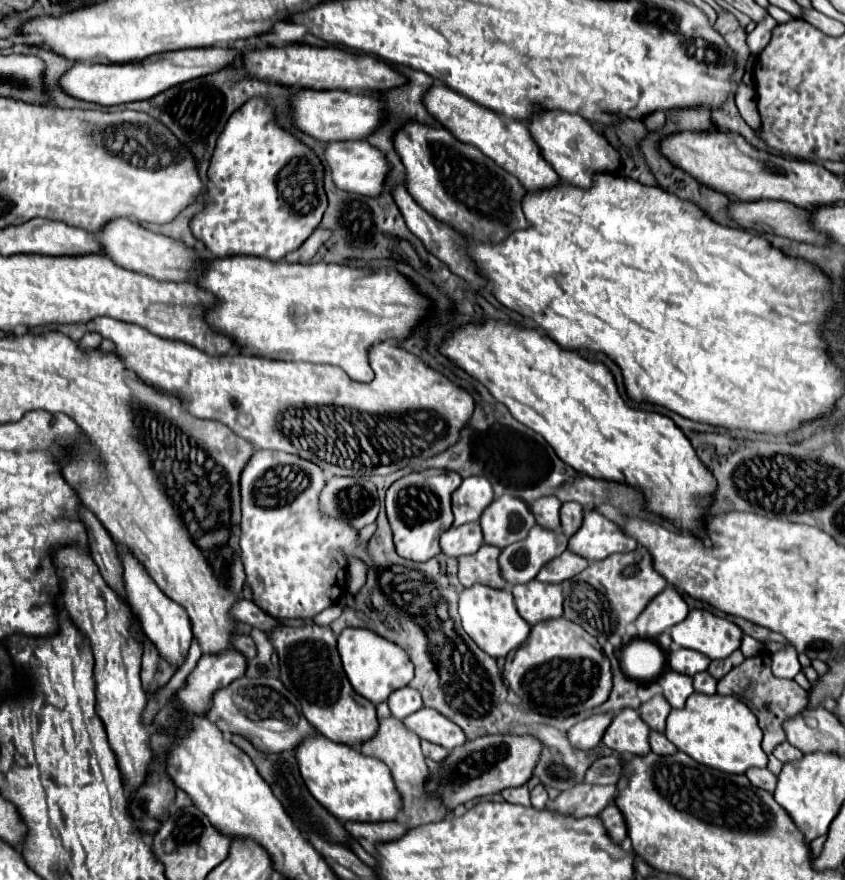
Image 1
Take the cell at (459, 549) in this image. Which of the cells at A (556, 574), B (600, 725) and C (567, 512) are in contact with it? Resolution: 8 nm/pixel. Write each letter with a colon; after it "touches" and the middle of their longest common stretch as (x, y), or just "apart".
A: apart
B: apart
C: apart

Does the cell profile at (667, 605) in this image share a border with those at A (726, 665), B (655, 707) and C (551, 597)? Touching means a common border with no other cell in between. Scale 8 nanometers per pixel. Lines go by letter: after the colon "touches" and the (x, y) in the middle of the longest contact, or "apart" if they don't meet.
A: apart
B: apart
C: apart

